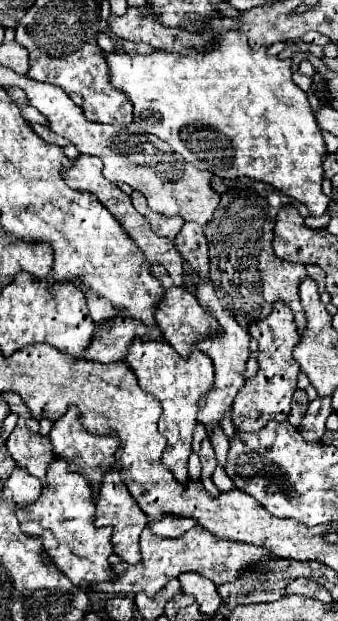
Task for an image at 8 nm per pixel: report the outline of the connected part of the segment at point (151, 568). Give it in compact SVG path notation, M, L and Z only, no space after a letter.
M201 526L191 528L189 532L185 532L179 538L161 538L157 534L153 534L149 528L145 528L141 532L141 556L143 562L141 564L129 564L121 558L115 558L115 554L111 556L111 568L117 574L117 580L113 580L111 584L99 584L97 590L99 592L145 592L147 596L155 596L161 588L165 588L165 584L171 578L177 578L183 572L197 572L205 578L209 578L213 584L225 584L225 582L233 582L237 576L241 576L241 572L245 572L245 568L251 568L253 564L257 564L257 556L271 556L271 552L267 552L265 548L255 548L251 544L241 544L241 542L231 542L231 540L221 540L217 536L213 536L211 532L207 532Z

